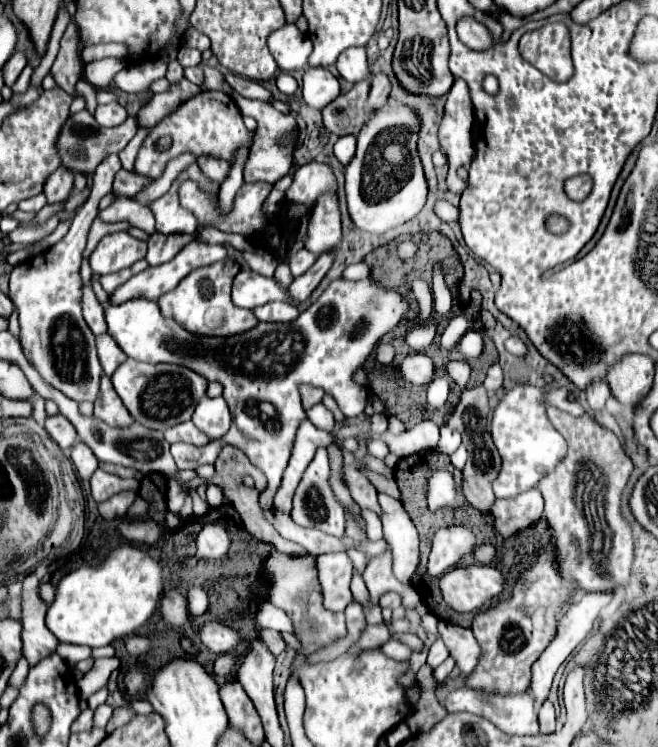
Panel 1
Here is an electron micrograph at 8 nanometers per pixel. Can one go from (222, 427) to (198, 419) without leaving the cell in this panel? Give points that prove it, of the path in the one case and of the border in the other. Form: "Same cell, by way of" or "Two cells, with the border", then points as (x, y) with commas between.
Same cell, by way of (211, 430)

